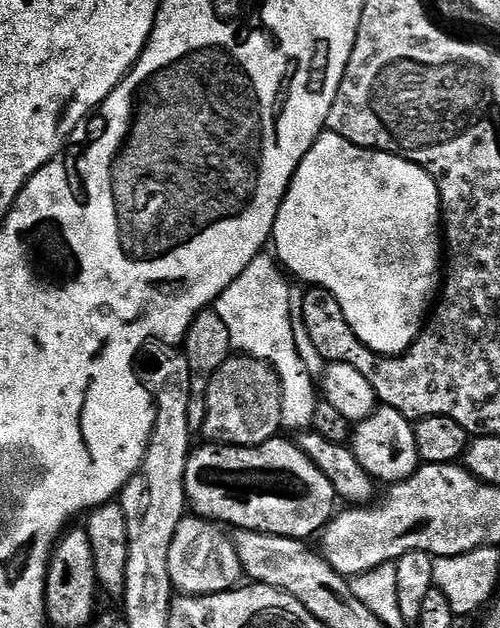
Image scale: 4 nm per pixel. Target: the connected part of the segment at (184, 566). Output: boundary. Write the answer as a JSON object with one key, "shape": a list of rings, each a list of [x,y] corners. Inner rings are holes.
{"shape":[[[185,515],[178,523],[170,547],[169,571],[170,583],[181,595],[228,593],[243,577],[241,560],[230,534],[214,522],[196,515]]]}

